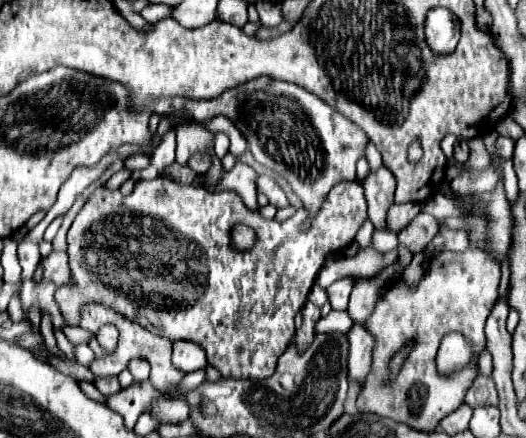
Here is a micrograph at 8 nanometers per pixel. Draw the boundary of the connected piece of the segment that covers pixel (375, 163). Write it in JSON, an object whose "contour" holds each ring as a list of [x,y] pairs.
{"contour":[[[369,142],[367,144],[367,150],[365,150],[365,156],[367,156],[367,162],[369,162],[369,166],[371,166],[371,170],[377,170],[379,166],[381,166],[381,154],[379,154],[379,150]]]}

